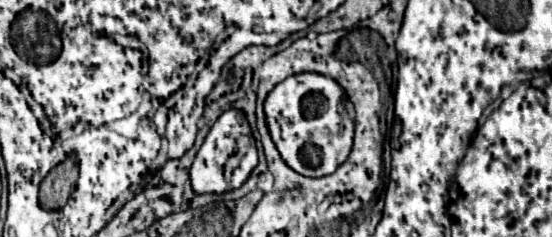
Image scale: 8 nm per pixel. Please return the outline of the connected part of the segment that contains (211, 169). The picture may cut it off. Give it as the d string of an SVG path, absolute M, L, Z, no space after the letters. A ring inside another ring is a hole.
M228 109L224 111L216 123L212 125L210 133L206 135L196 159L194 159L194 165L190 169L190 179L192 179L192 187L196 193L224 193L230 191L232 188L240 187L248 175L252 173L252 169L258 165L258 155L250 153L250 147L252 151L256 151L256 145L254 145L254 137L252 137L252 131L250 131L250 125L248 125L248 119L242 111L238 109ZM238 139L238 153L232 157L237 151ZM224 173L232 173L232 182L226 183Z

